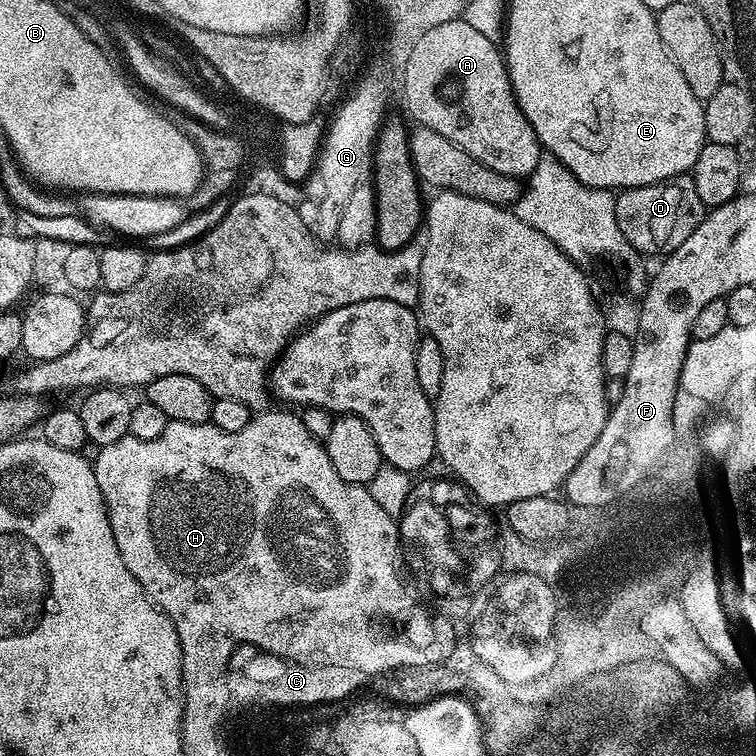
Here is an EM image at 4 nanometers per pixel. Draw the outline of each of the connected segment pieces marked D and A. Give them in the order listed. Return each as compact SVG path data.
M688 174L646 186L625 188L617 191L615 197L614 214L618 218L618 230L622 230L626 242L645 257L663 258L678 250L678 246L698 230L706 215L702 198L698 198L698 190Z
M462 18L450 22L442 22L440 26L434 26L433 29L426 30L422 34L412 49L409 60L402 64L402 69L404 69L404 100L408 103L408 112L416 119L415 123L417 125L430 130L438 130L438 134L442 134L442 138L450 138L450 142L454 142L459 148L466 150L466 154L478 158L478 162L490 166L490 170L498 170L498 174L506 174L517 178L527 178L532 175L540 161L542 145L539 138L534 134L530 122L516 105L516 96L512 92L511 82L508 81L508 65L504 63L504 57L497 41L486 38L486 34L478 34L478 30L474 30L474 26L470 26Z

